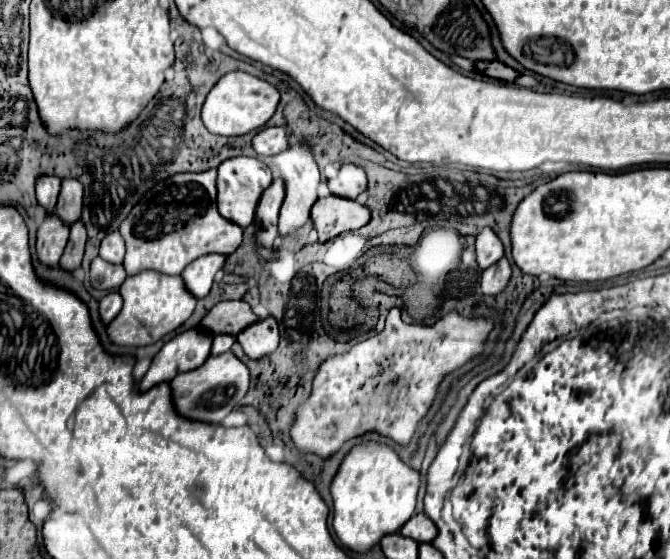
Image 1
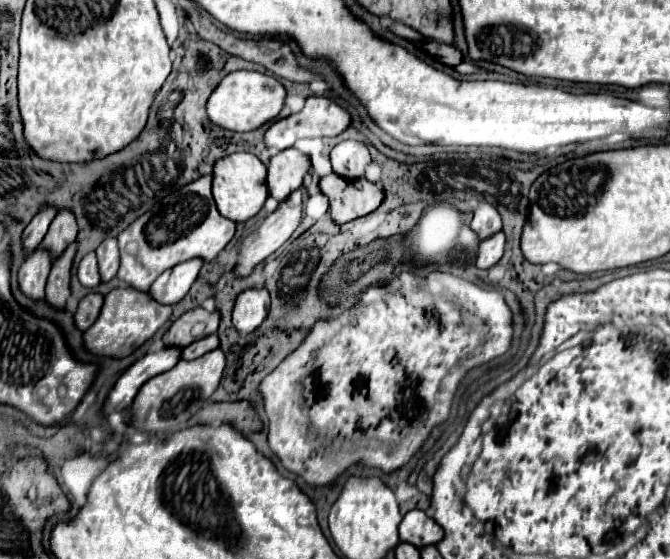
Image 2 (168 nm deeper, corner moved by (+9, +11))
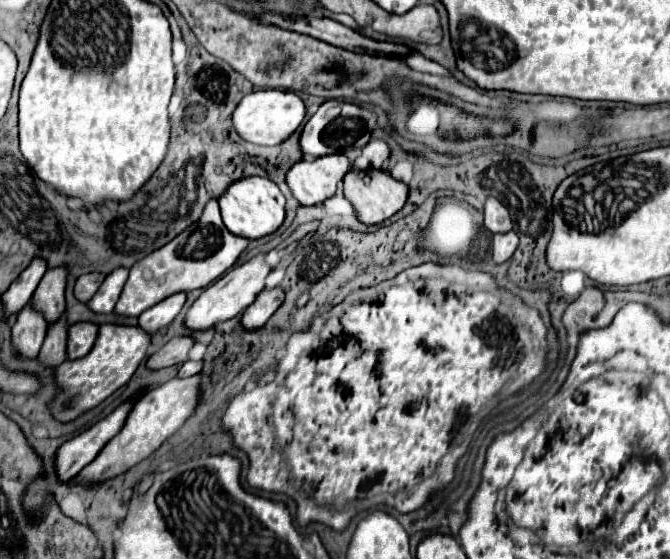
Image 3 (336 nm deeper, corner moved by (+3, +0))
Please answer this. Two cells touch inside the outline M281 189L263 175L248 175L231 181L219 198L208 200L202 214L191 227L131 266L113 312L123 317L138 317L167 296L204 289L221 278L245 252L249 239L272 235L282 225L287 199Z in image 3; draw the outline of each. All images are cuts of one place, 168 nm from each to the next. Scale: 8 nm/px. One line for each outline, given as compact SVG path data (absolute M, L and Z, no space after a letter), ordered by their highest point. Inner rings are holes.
M263 175L246 176L231 181L223 194L217 198L222 221L232 234L247 239L261 239L272 235L285 220L287 199L270 178Z
M217 199L208 200L202 214L191 227L187 227L175 238L154 249L153 252L147 253L131 266L128 279L113 312L123 317L138 317L153 304L176 292L187 293L197 288L207 288L235 265L248 247L248 242L249 239L238 237L226 228Z

